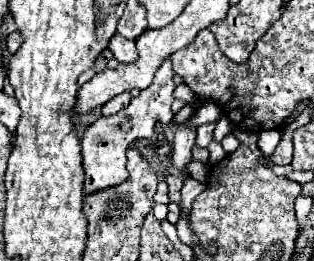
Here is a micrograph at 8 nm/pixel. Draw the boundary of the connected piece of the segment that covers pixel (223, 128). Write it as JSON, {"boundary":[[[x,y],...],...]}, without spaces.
{"boundary":[[[222,116],[218,122],[216,122],[216,130],[214,130],[214,142],[222,142],[224,136],[228,136],[232,132],[232,124],[226,116]]]}

